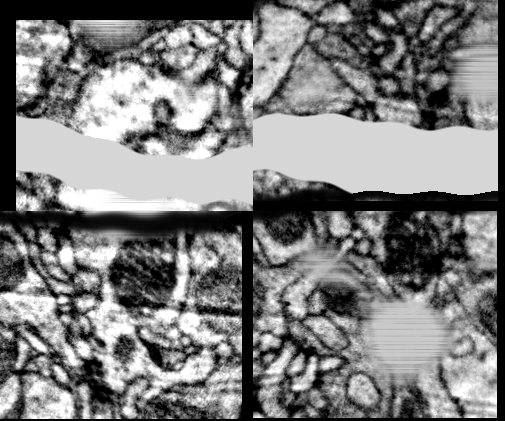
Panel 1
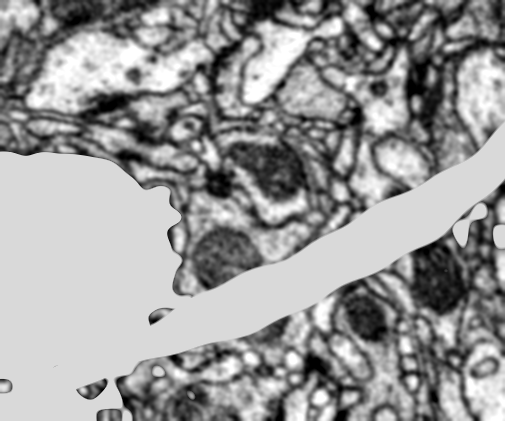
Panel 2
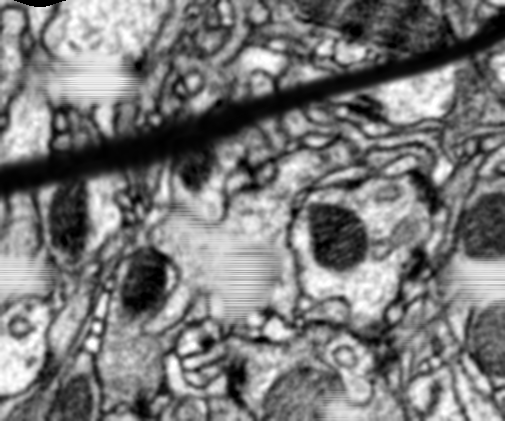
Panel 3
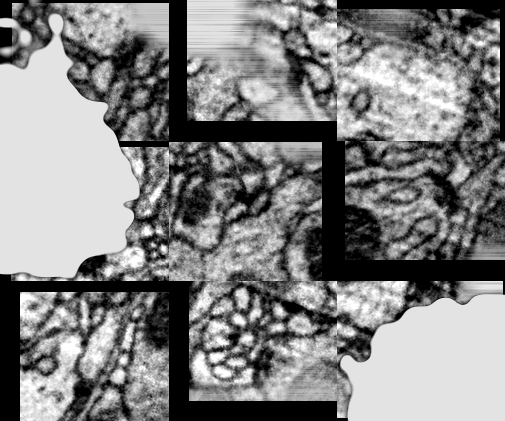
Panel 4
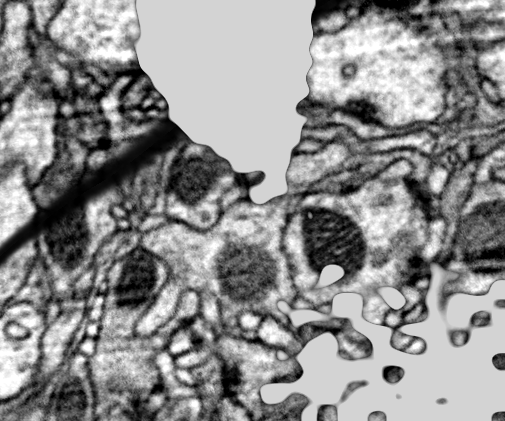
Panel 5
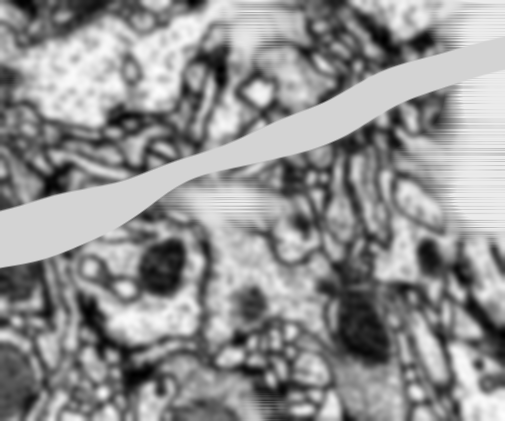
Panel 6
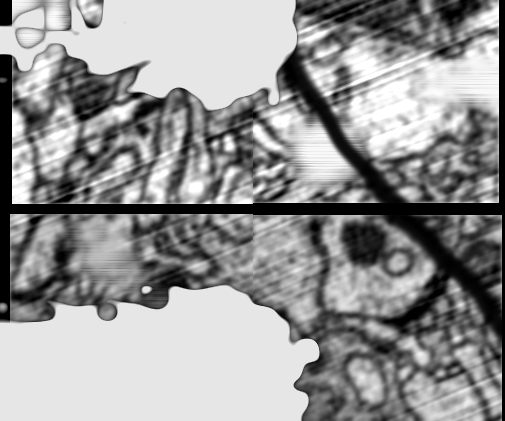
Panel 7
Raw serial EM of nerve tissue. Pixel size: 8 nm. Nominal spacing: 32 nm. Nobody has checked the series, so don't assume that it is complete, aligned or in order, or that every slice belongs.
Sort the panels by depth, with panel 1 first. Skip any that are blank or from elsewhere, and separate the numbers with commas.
1, 2, 5, 3, 4, 6, 7

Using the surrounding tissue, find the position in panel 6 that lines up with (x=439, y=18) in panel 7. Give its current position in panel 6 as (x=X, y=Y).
(x=42, y=5)

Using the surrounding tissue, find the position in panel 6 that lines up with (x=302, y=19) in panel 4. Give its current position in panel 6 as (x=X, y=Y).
(x=210, y=10)

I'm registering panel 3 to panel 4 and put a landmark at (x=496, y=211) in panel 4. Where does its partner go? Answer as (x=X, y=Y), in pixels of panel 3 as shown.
(x=480, y=209)

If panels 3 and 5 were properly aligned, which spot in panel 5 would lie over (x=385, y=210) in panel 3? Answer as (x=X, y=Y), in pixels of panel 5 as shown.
(x=381, y=217)

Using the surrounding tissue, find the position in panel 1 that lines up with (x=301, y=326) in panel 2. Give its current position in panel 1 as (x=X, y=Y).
(x=276, y=310)

